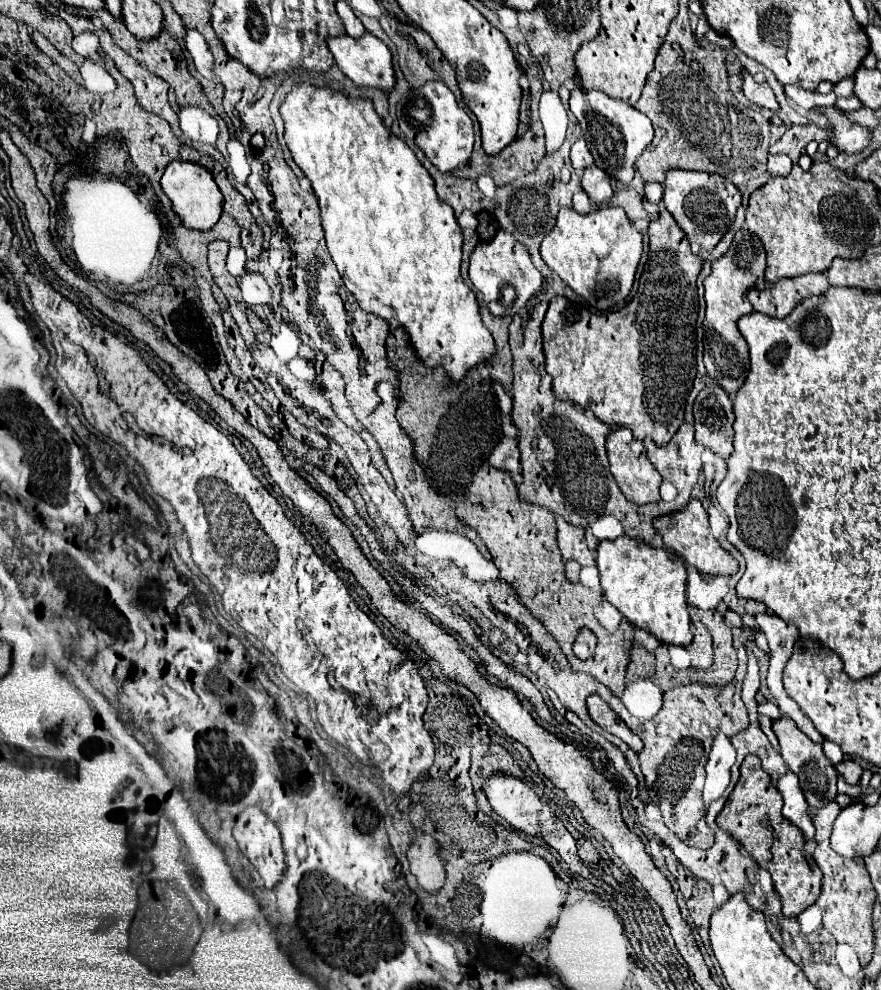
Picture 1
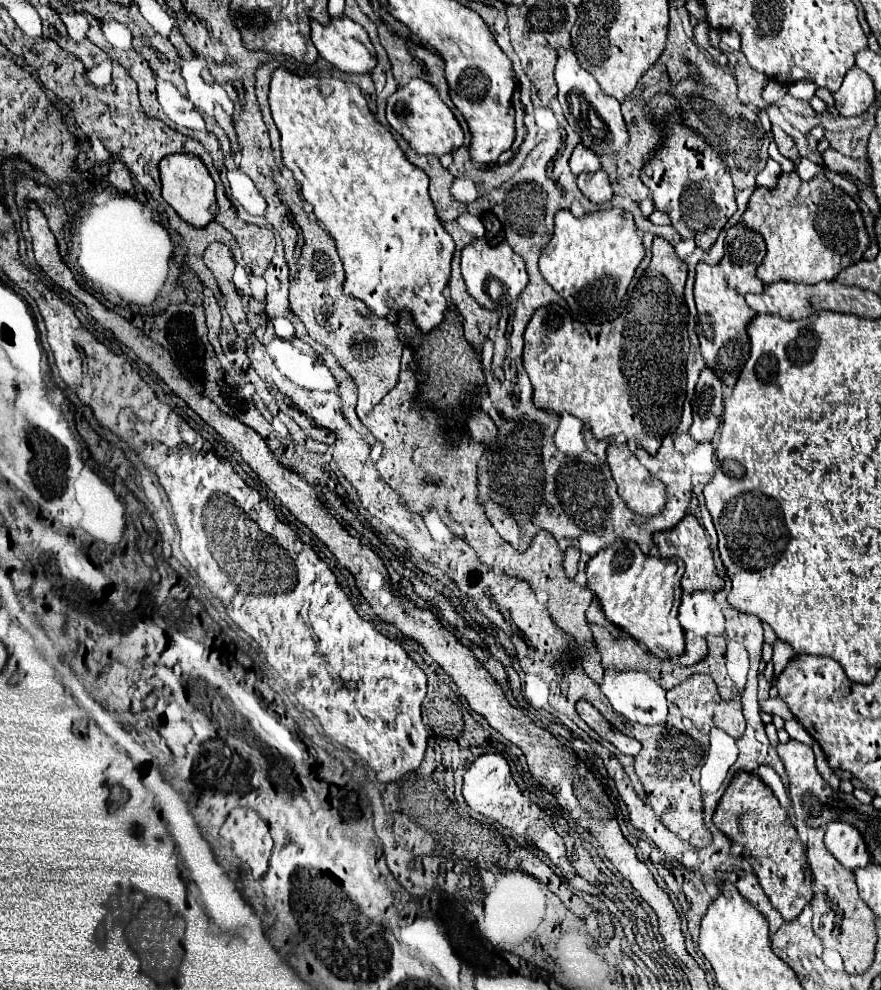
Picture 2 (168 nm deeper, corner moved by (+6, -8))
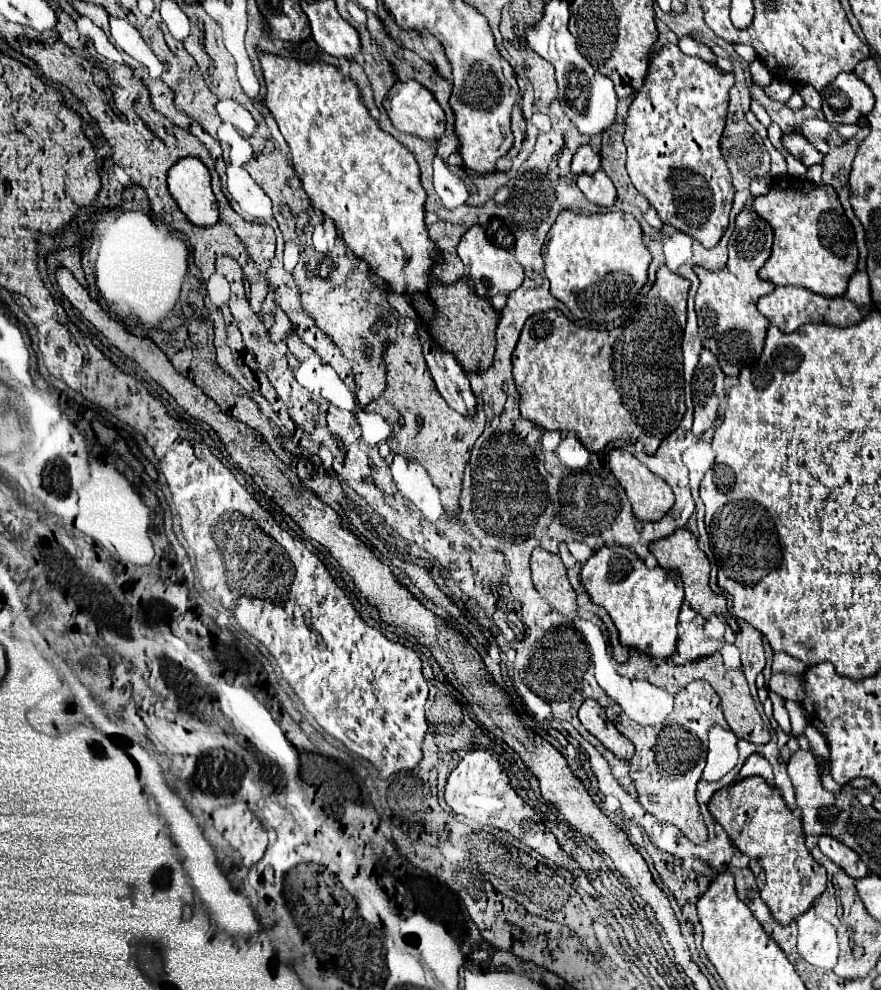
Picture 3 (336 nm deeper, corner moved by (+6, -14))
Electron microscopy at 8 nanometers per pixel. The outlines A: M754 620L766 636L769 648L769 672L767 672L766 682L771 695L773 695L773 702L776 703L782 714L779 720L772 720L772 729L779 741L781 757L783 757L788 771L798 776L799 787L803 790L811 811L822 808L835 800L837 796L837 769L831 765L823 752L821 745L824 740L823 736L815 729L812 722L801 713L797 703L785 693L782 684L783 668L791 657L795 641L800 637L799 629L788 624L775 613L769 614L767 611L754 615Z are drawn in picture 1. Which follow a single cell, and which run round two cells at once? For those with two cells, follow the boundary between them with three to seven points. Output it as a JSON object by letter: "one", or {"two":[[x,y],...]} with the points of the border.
{"A":{"two":[[782,715],[786,715],[811,739],[820,744]]}}

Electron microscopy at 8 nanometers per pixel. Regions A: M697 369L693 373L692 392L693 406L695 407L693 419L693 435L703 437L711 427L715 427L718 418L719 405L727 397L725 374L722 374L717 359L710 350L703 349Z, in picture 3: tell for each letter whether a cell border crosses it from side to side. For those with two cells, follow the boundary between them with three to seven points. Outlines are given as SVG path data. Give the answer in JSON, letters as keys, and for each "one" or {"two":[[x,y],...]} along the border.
{"A":"one"}

